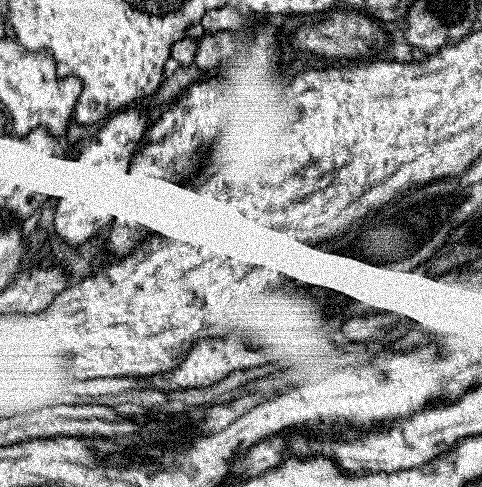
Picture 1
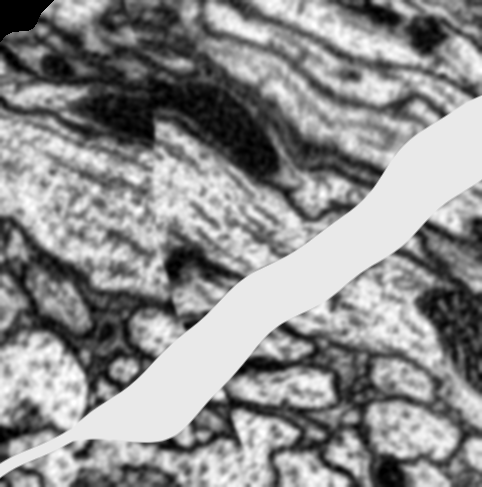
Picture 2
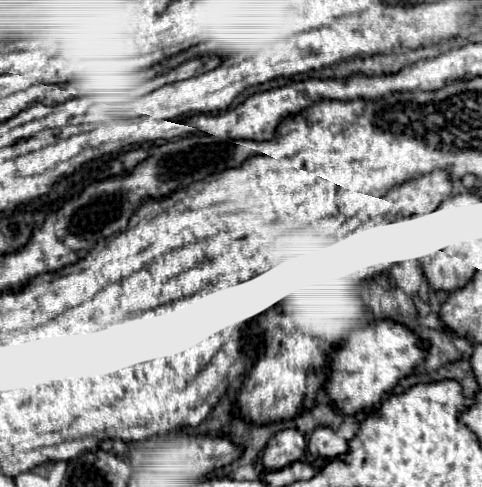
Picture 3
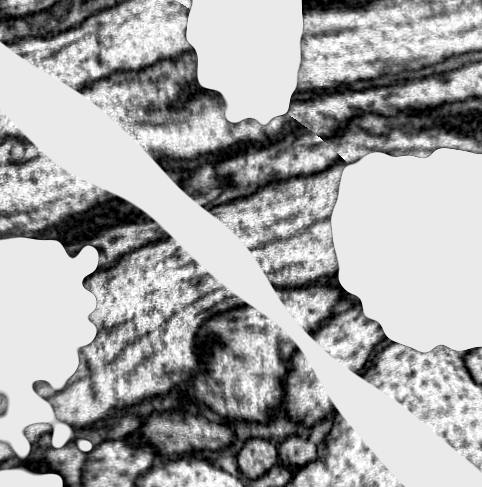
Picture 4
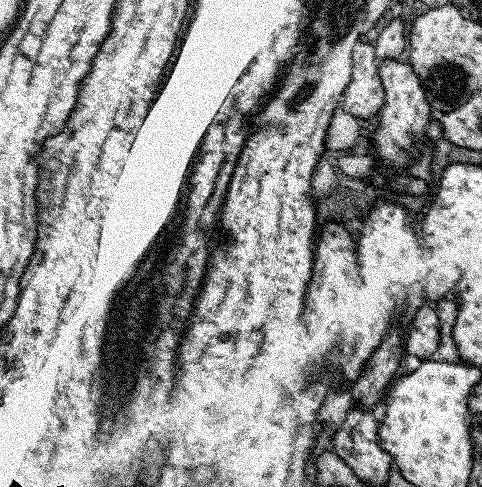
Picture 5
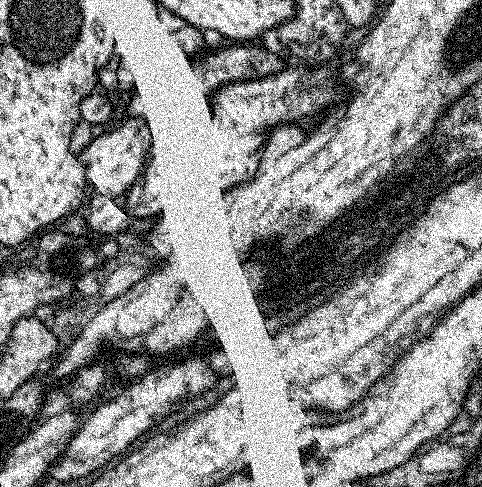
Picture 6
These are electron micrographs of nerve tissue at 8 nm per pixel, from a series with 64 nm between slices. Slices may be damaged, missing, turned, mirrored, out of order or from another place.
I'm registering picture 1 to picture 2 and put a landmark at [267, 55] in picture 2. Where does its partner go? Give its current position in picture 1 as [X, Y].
[291, 387]

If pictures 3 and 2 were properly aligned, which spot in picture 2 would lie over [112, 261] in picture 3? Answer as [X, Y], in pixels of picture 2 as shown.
[119, 154]

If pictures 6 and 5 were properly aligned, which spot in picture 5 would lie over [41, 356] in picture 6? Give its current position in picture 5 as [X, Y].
[349, 87]

